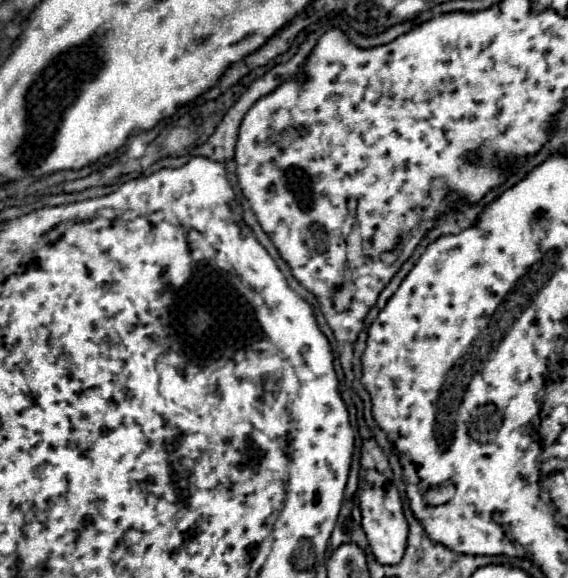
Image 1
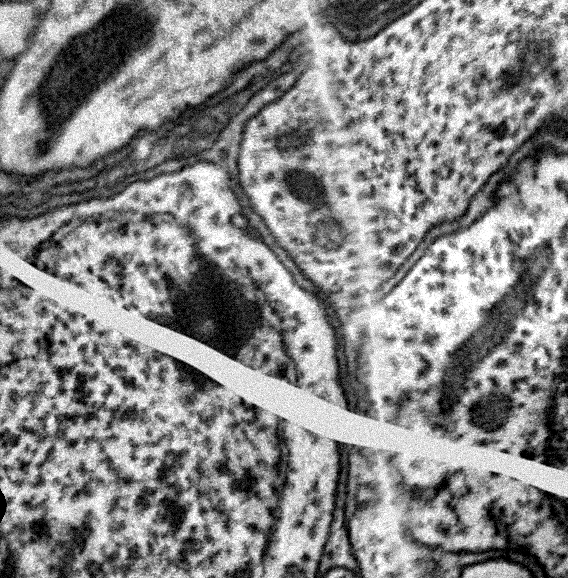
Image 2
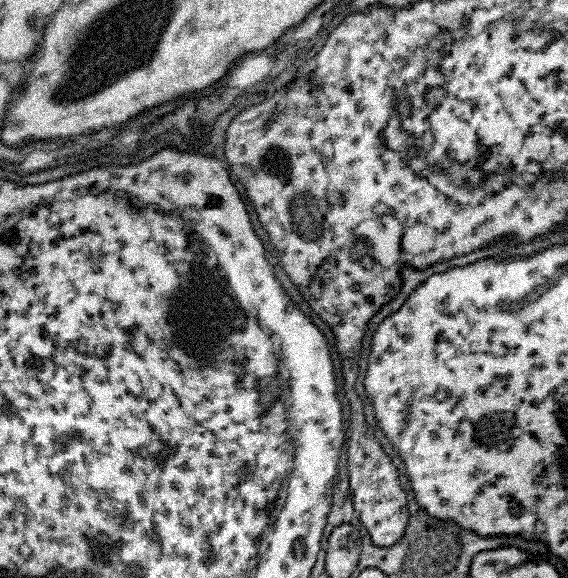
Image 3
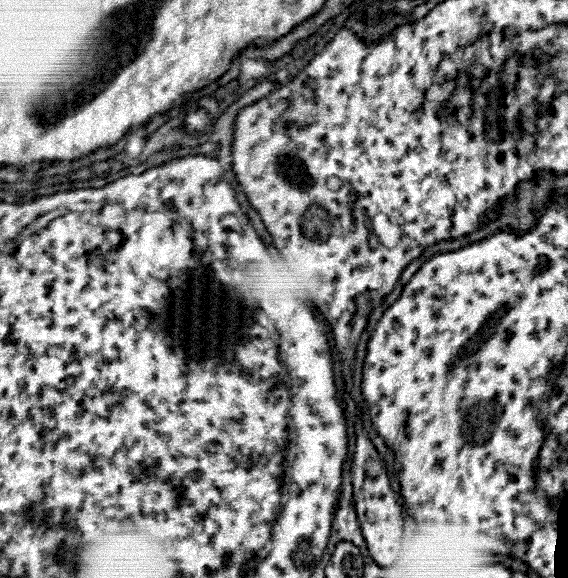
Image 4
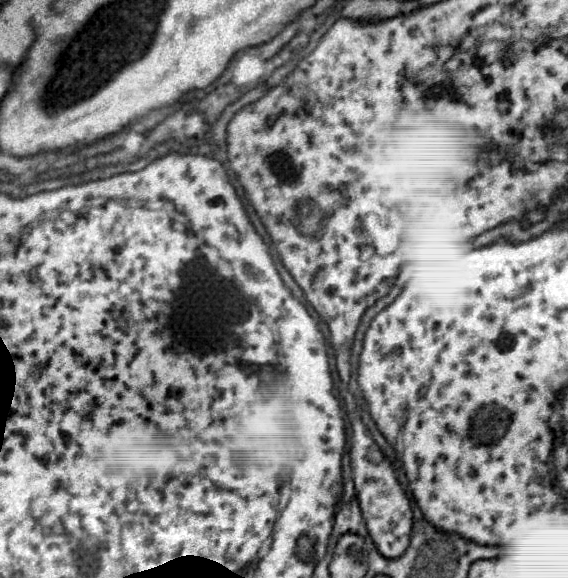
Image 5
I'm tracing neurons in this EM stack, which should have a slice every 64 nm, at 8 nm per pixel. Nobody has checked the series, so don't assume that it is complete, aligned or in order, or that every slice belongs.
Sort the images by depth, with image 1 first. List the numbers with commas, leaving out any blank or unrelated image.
1, 2, 4, 5, 3

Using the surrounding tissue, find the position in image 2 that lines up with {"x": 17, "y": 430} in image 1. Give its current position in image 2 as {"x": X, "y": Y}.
{"x": 18, "y": 442}

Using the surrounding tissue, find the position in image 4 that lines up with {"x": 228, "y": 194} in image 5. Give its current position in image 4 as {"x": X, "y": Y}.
{"x": 228, "y": 193}

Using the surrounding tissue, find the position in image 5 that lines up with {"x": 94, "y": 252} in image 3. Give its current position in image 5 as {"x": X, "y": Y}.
{"x": 97, "y": 258}

